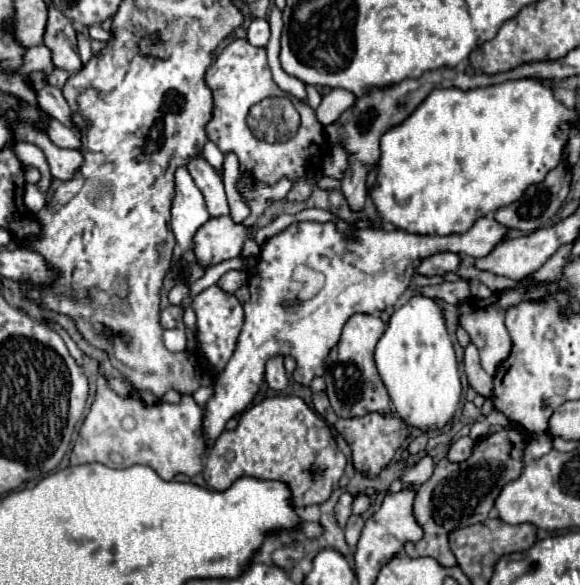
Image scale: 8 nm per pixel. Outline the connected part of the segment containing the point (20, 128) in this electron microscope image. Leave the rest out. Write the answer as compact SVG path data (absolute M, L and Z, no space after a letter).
M17 125L17 141L31 141L45 153L53 181L55 179L57 181L73 179L85 163L83 153L79 149L55 147L45 133L41 133L33 127L27 127L27 125Z

